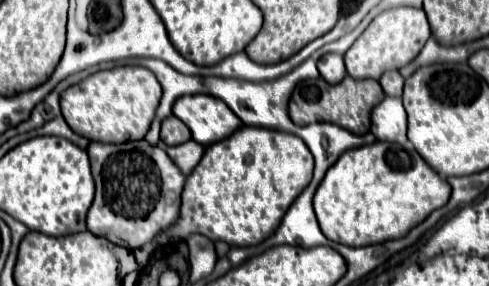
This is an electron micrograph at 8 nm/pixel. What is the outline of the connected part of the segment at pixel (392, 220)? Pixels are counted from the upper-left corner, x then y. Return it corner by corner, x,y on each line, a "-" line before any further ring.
374,142
346,150
326,172
314,194
314,212
328,240
346,246
368,246
406,236
448,200
450,184
422,160
412,144

